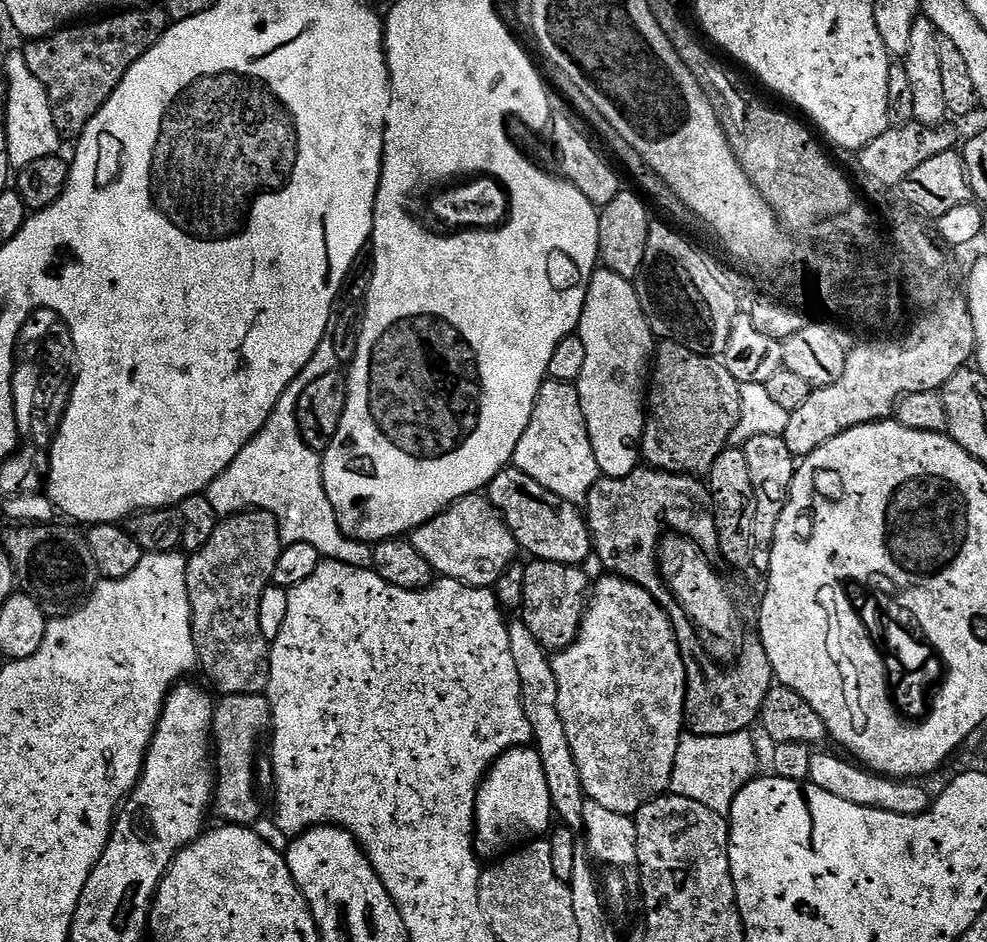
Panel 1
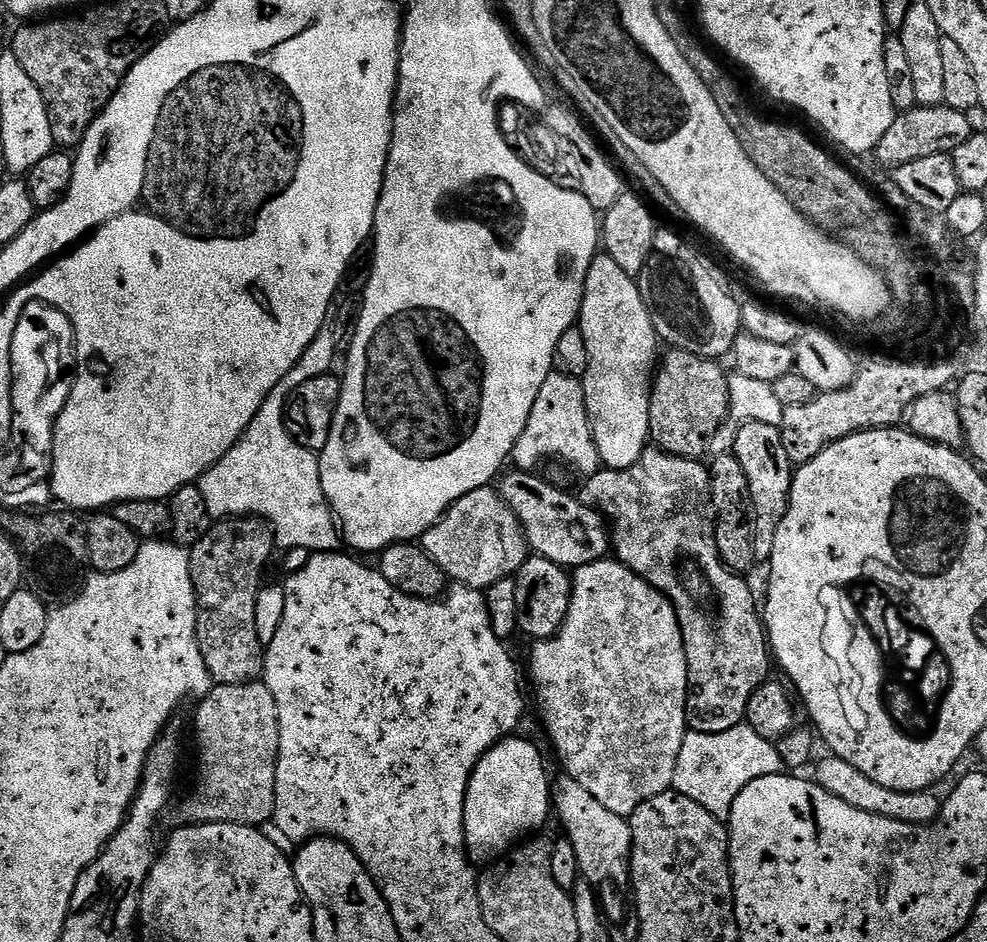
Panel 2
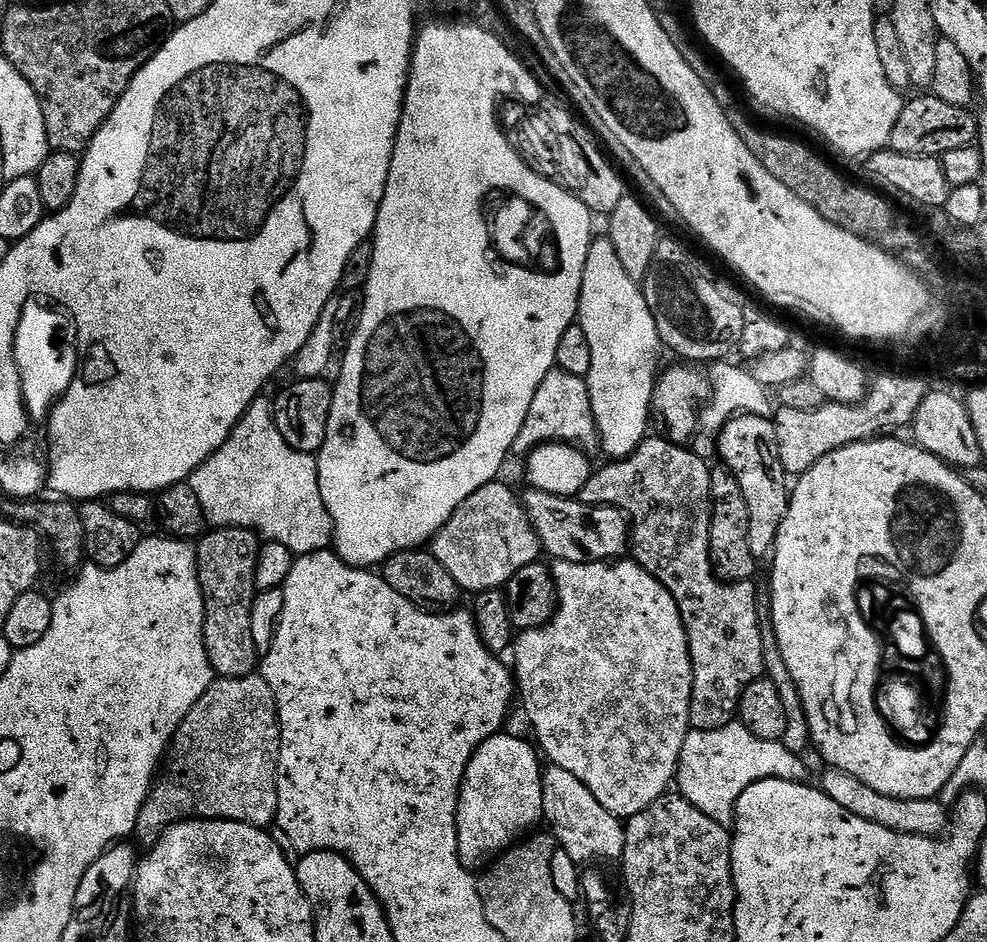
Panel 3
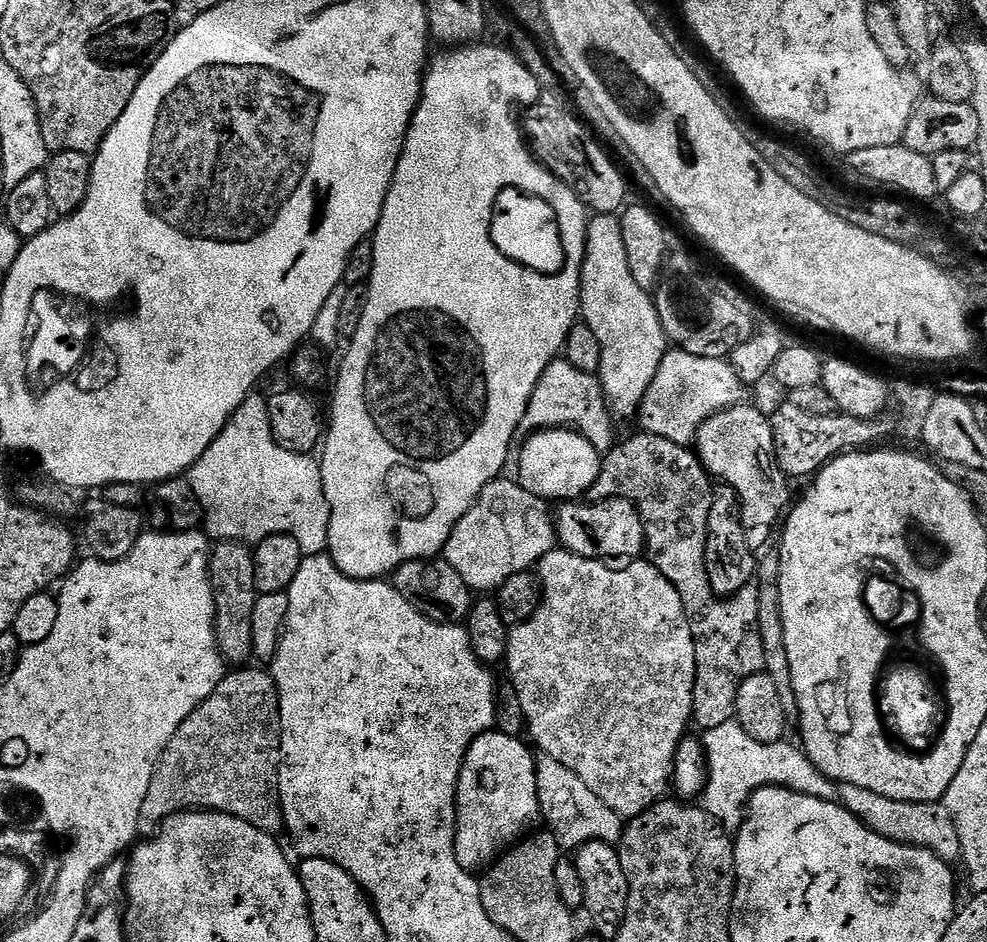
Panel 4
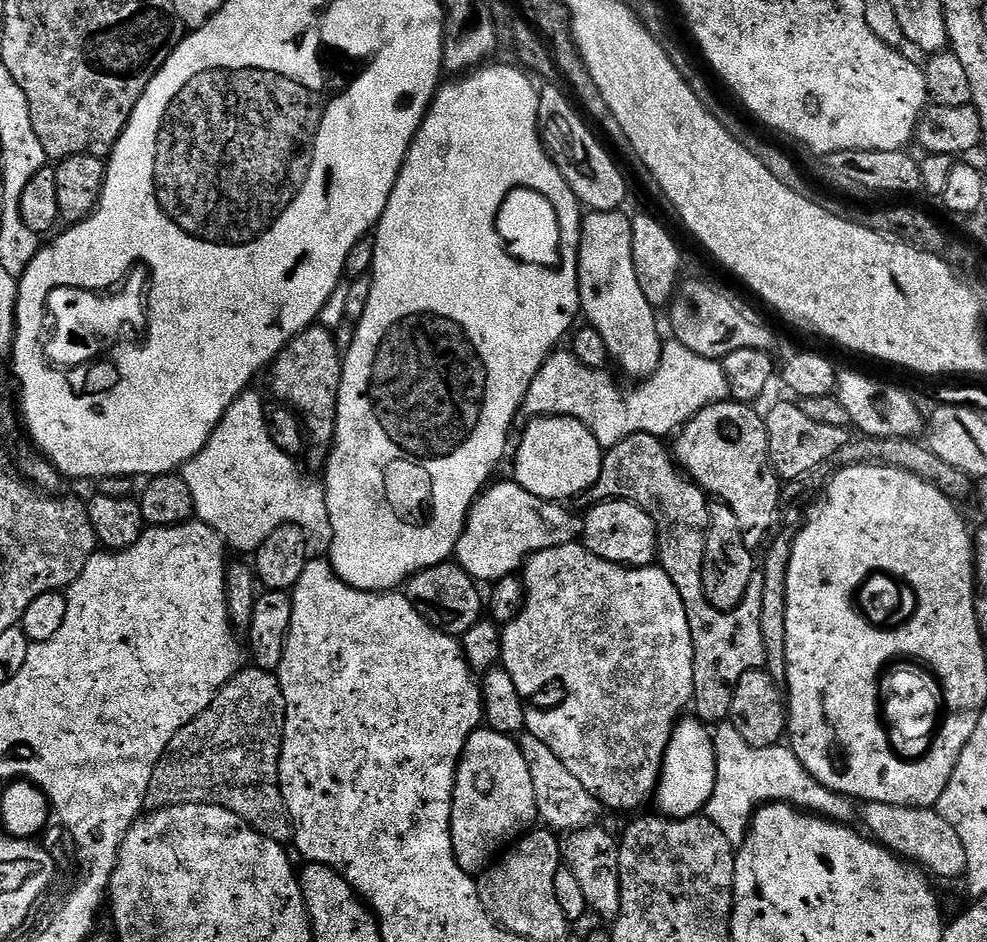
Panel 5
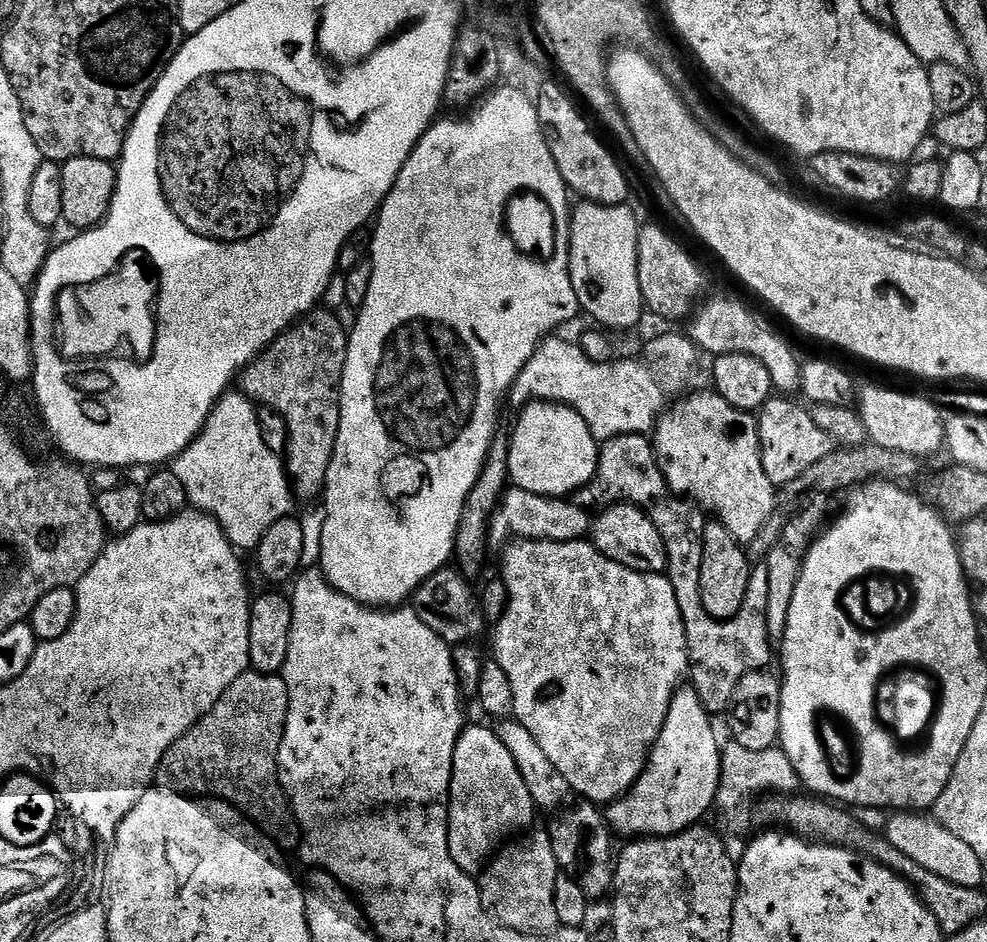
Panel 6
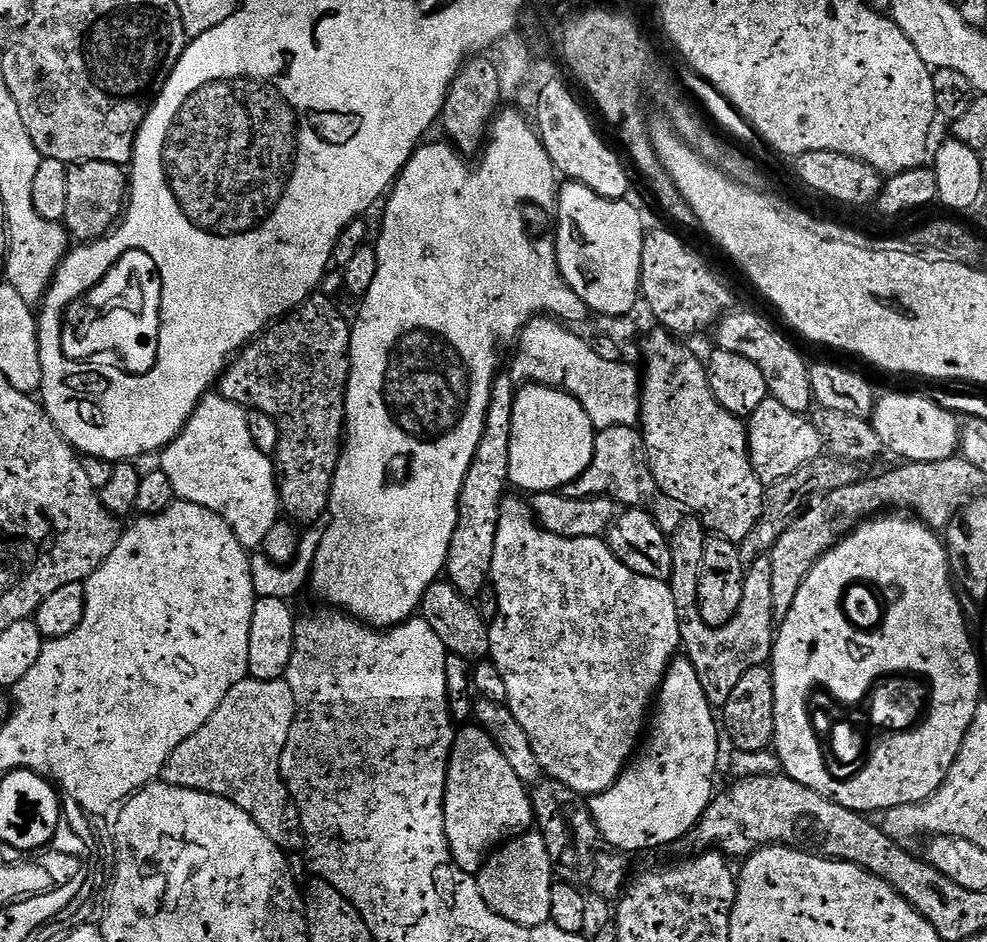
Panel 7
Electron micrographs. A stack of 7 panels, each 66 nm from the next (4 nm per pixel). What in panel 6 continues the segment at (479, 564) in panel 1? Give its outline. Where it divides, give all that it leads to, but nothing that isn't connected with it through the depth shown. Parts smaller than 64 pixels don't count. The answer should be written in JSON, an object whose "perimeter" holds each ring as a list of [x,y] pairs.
{"perimeter":[[[512,486],[505,491],[499,506],[492,514],[488,525],[488,539],[493,545],[500,544],[499,546],[507,545],[513,537],[526,540],[570,542],[585,539],[589,535],[592,522],[593,517],[590,515],[589,509],[581,508],[571,499],[539,496]]]}

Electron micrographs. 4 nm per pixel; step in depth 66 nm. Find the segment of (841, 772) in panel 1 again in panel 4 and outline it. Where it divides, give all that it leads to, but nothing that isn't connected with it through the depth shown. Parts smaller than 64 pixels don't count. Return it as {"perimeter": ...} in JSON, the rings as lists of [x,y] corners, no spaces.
{"perimeter":[[[841,784],[838,788],[838,804],[850,814],[854,814],[858,822],[874,830],[874,834],[890,838],[890,842],[925,848],[949,862],[961,859],[958,830],[955,829],[951,815],[944,809],[943,803],[898,802],[892,798],[882,798],[880,794],[874,794],[870,790],[862,790],[860,786]]]}

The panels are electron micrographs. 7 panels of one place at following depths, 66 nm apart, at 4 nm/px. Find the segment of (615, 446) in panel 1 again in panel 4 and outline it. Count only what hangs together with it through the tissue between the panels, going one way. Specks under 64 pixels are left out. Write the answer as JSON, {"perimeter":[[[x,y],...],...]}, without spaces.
{"perimeter":[[[596,214],[589,219],[578,297],[579,315],[583,323],[594,330],[598,346],[602,346],[598,379],[605,397],[613,405],[620,404],[622,415],[635,417],[650,382],[654,382],[654,374],[658,374],[662,358],[670,351],[670,341],[662,330],[655,299],[649,289],[640,288],[638,282],[634,282],[634,274],[630,274],[619,215]]]}

